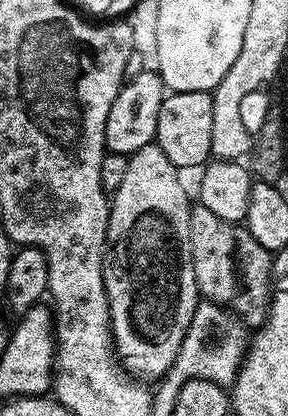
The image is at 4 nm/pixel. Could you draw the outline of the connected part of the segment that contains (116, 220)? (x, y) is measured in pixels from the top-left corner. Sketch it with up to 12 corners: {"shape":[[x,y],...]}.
{"shape":[[157,143],[112,194],[114,351],[165,377],[200,301],[192,200]]}

